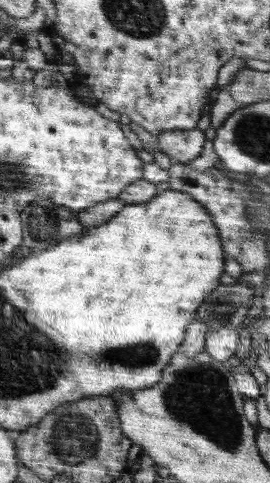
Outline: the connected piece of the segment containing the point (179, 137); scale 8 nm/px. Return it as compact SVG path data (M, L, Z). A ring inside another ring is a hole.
M199 129L164 131L158 135L156 145L166 153L172 164L186 164L198 157L206 143L204 132Z

